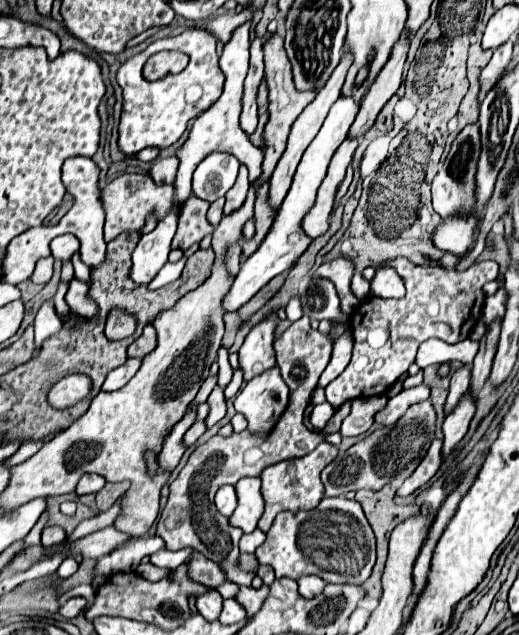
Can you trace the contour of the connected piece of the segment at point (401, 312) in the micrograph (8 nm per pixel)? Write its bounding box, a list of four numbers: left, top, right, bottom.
[326,257,498,409]

